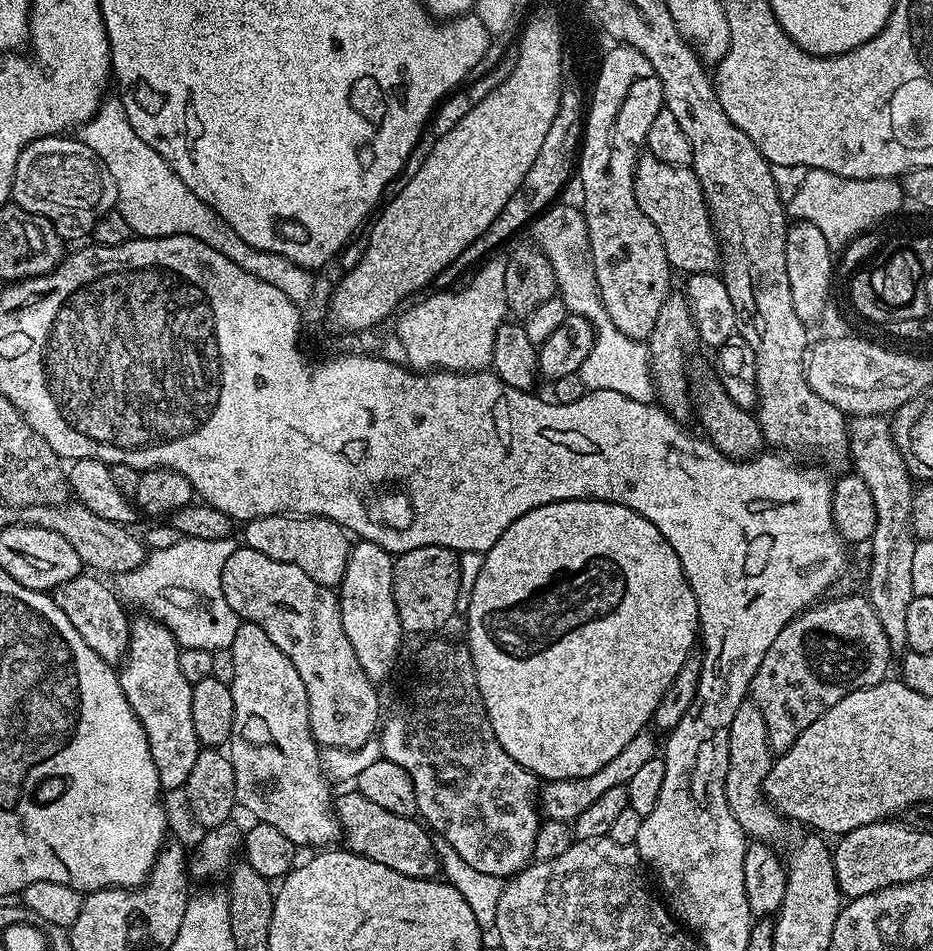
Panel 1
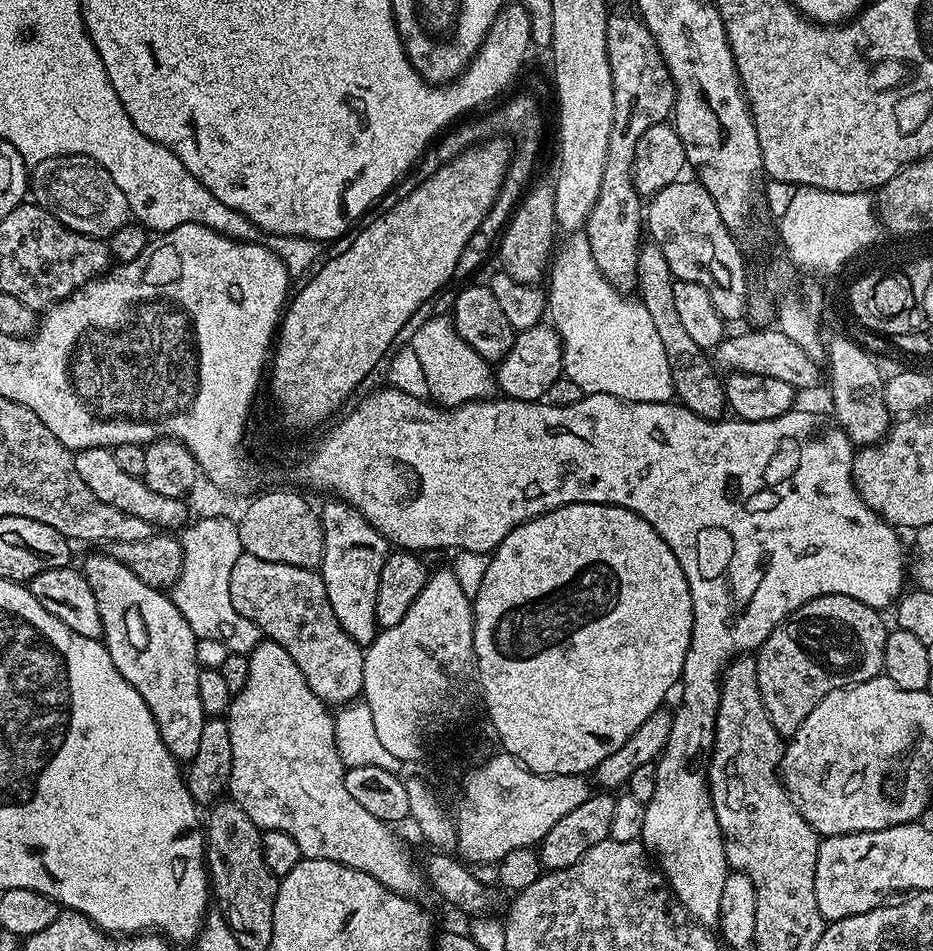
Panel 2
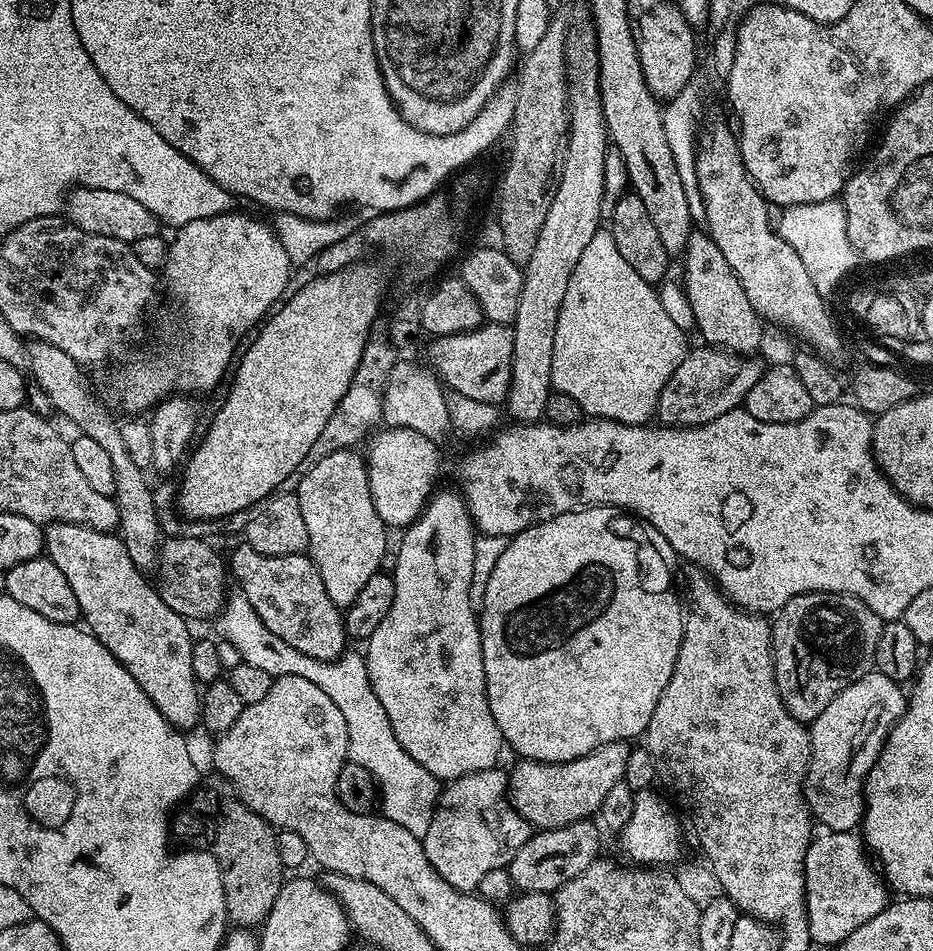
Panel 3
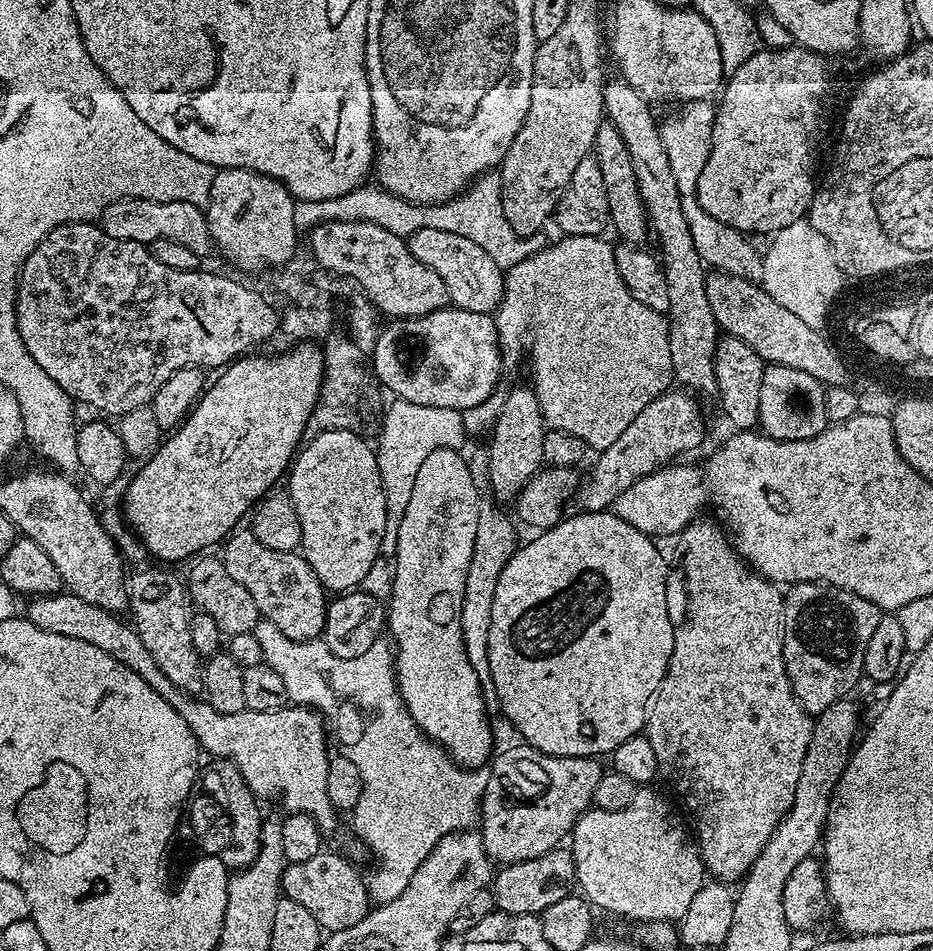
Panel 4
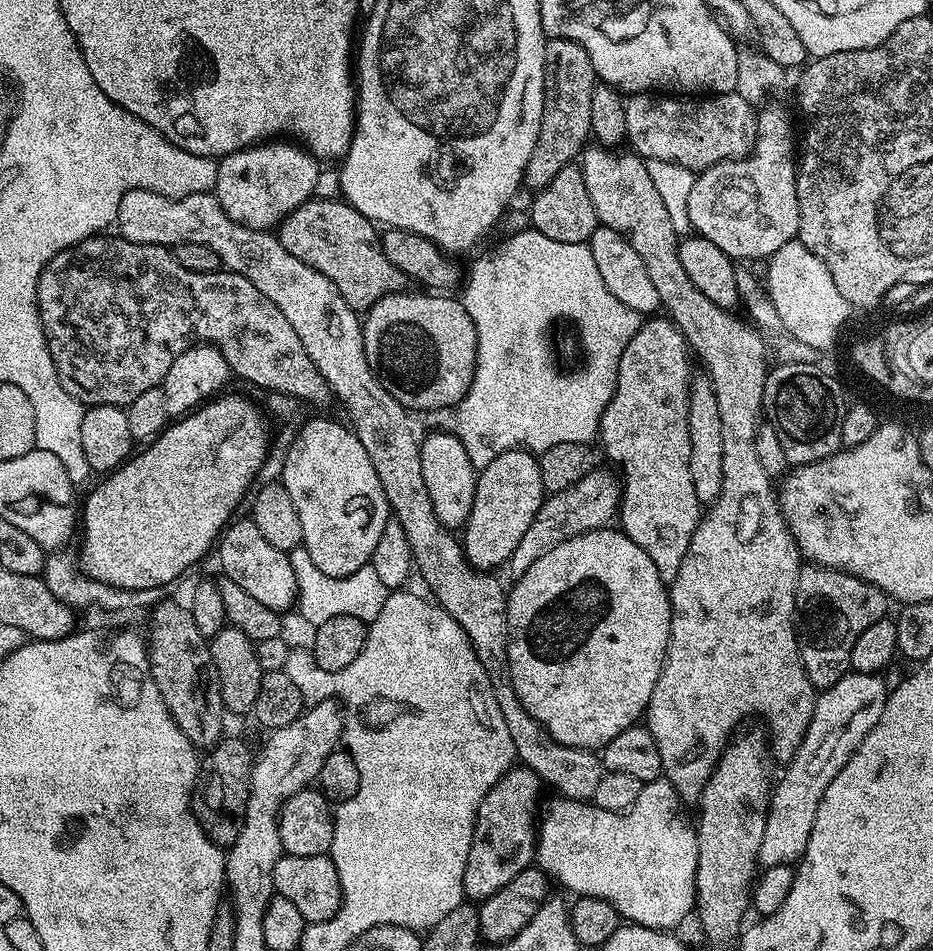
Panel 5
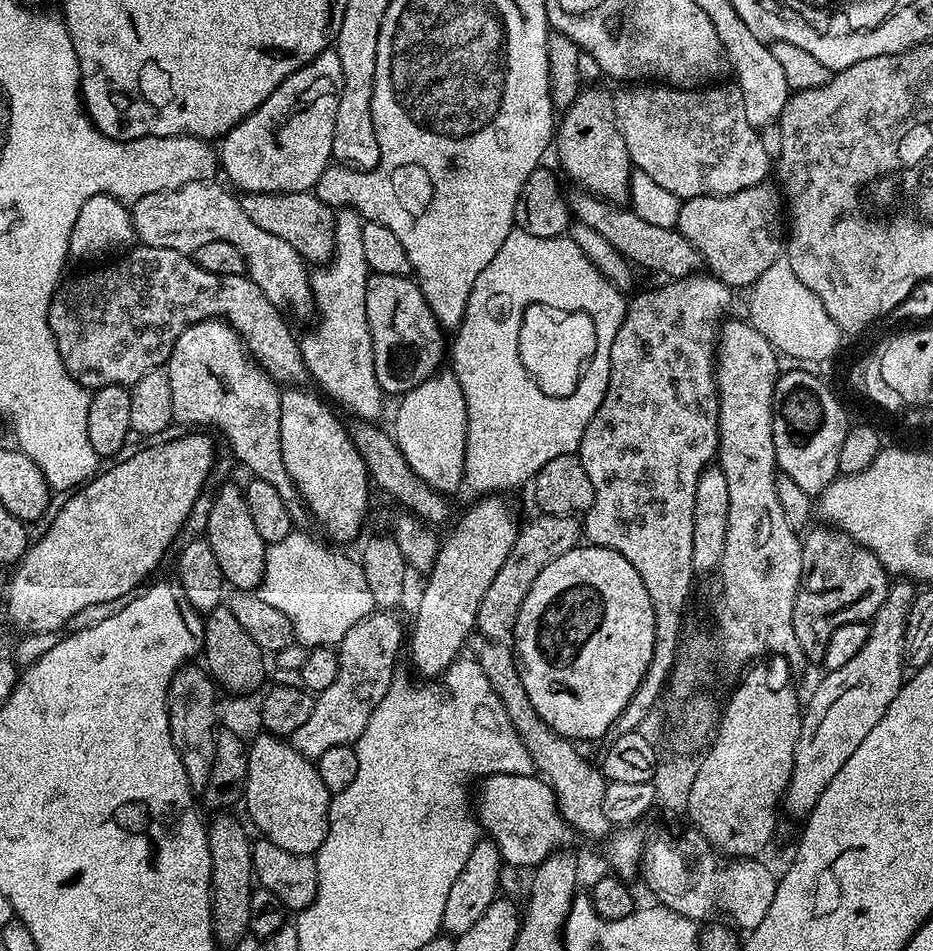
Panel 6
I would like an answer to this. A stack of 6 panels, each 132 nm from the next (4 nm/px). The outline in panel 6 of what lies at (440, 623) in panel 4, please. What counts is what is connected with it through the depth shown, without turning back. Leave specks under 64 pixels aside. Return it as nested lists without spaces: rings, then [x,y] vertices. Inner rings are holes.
[[[441,370],[414,390],[399,397],[396,421],[390,431],[396,438],[398,450],[410,462],[410,470],[434,490],[453,494],[464,484],[464,459],[466,458],[466,398],[458,378],[450,370]]]

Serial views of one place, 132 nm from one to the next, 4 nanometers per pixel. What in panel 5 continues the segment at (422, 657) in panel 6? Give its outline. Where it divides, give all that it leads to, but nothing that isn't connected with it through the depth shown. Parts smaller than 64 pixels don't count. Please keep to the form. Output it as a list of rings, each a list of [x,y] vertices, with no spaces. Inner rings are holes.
[[[512,448],[508,452],[498,454],[498,458],[490,462],[490,466],[479,469],[474,490],[474,506],[470,506],[468,521],[462,525],[462,547],[469,564],[477,570],[492,570],[488,568],[496,568],[499,564],[500,567],[507,565],[508,559],[518,547],[518,542],[522,542],[522,537],[526,535],[530,522],[534,522],[534,514],[538,514],[538,510],[544,505],[545,499],[540,461],[525,449]]]

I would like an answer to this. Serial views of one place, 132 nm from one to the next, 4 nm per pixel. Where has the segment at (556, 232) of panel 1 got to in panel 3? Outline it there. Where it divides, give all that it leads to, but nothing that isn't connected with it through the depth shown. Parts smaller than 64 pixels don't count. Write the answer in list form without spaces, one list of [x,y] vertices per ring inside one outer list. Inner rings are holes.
[[[601,230],[594,234],[594,238],[590,238],[586,250],[582,250],[582,258],[578,262],[574,274],[570,274],[570,286],[566,286],[566,298],[562,298],[562,310],[558,314],[558,330],[554,334],[552,387],[555,391],[574,398],[581,406],[585,417],[597,420],[617,420],[620,424],[648,424],[655,417],[656,404],[660,400],[666,382],[670,382],[674,370],[678,370],[682,358],[686,355],[684,338],[686,338],[686,332],[680,329],[673,319],[667,317],[657,289],[640,278],[637,271],[626,262],[625,258],[622,258],[611,233],[608,230]]]

